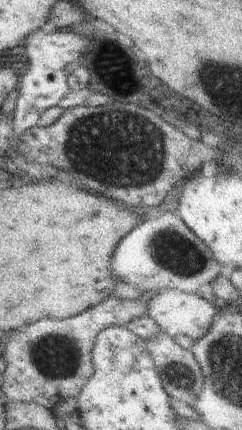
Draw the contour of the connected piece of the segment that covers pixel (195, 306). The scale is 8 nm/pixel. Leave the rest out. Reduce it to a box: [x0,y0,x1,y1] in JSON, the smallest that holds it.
[147,288,217,341]

